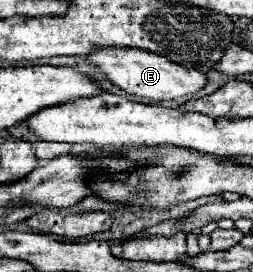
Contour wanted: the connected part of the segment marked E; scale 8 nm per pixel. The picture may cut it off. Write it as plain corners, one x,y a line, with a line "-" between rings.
100,47
100,51
90,51
88,55
84,55
84,59
98,67
112,85
124,89
126,93
148,97
154,101
178,99
182,95
196,93
206,83
206,75
198,69
180,67
180,63
172,63
162,55
148,55
148,51
136,51
136,47
130,51
124,51
124,47

